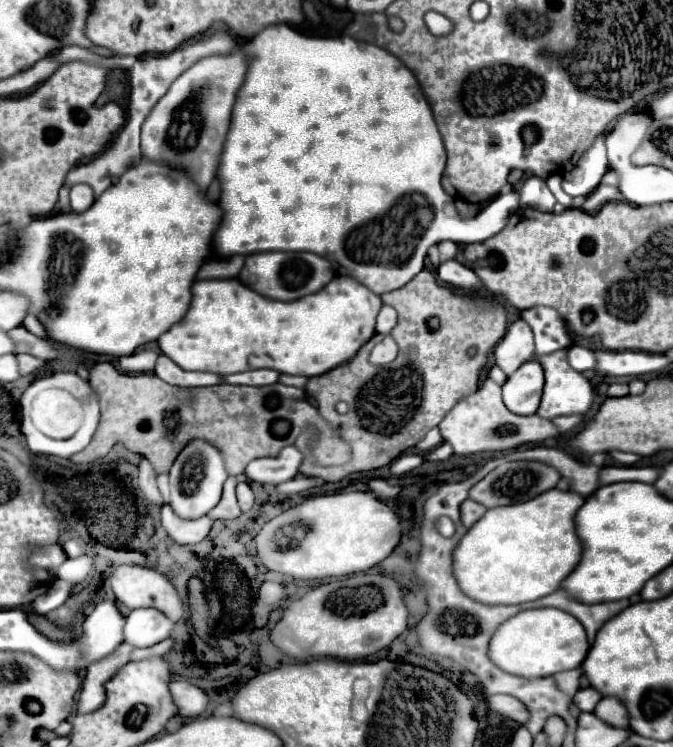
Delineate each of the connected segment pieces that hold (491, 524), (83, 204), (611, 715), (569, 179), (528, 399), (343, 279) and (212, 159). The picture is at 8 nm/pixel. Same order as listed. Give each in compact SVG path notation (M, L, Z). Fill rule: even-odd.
M549 489L549 493L541 493L541 497L535 497L533 501L509 505L505 509L489 509L465 533L457 549L453 549L453 577L457 577L461 591L473 601L481 601L483 605L515 605L535 601L557 591L559 583L575 569L581 559L581 543L575 535L573 517L583 503L585 497L577 493Z
M73 185L71 187L71 209L73 211L85 211L93 205L95 195L89 185Z
M603 697L595 711L593 711L595 717L599 717L601 721L607 721L607 725L613 725L613 727L621 727L621 729L627 729L629 727L629 721L627 721L627 709L625 705L615 699L615 697Z
M597 135L593 145L581 155L577 165L563 173L563 191L571 197L589 195L607 173L607 155L605 155L605 135Z
M541 341L541 345L535 345L535 357L525 361L525 365L521 365L503 385L503 401L507 405L509 411L517 413L517 415L533 415L539 407L539 401L544 386L544 372L541 367L538 357L539 355L545 355L545 353L537 353L537 349L549 349L549 341Z
M337 275L333 281L329 281L329 285L325 285L325 289L321 289L321 293L311 293L309 297L301 297L301 301L287 303L265 299L259 293L253 293L249 287L241 285L237 279L195 281L191 293L193 301L189 305L189 311L177 325L159 337L159 349L181 369L211 371L223 375L247 371L249 357L251 369L273 369L279 373L305 377L323 375L349 361L375 335L375 317L383 307L379 295L349 275Z
M237 45L231 55L205 57L197 61L189 71L179 75L169 87L169 91L151 109L149 117L141 127L143 157L187 173L187 177L201 191L207 191L215 177L217 159L231 119L231 107L235 103L237 89L243 83L245 69L247 61L241 53L241 45Z

